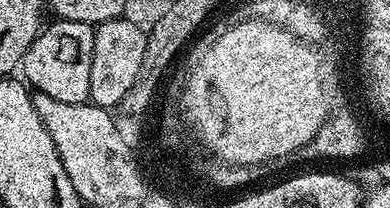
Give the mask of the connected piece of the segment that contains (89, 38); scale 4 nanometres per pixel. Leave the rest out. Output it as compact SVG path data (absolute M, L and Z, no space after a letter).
M55 20L53 24L47 24L28 47L22 57L21 76L37 92L52 95L52 99L60 99L60 103L87 103L90 100L88 74L92 71L94 26L60 20Z

